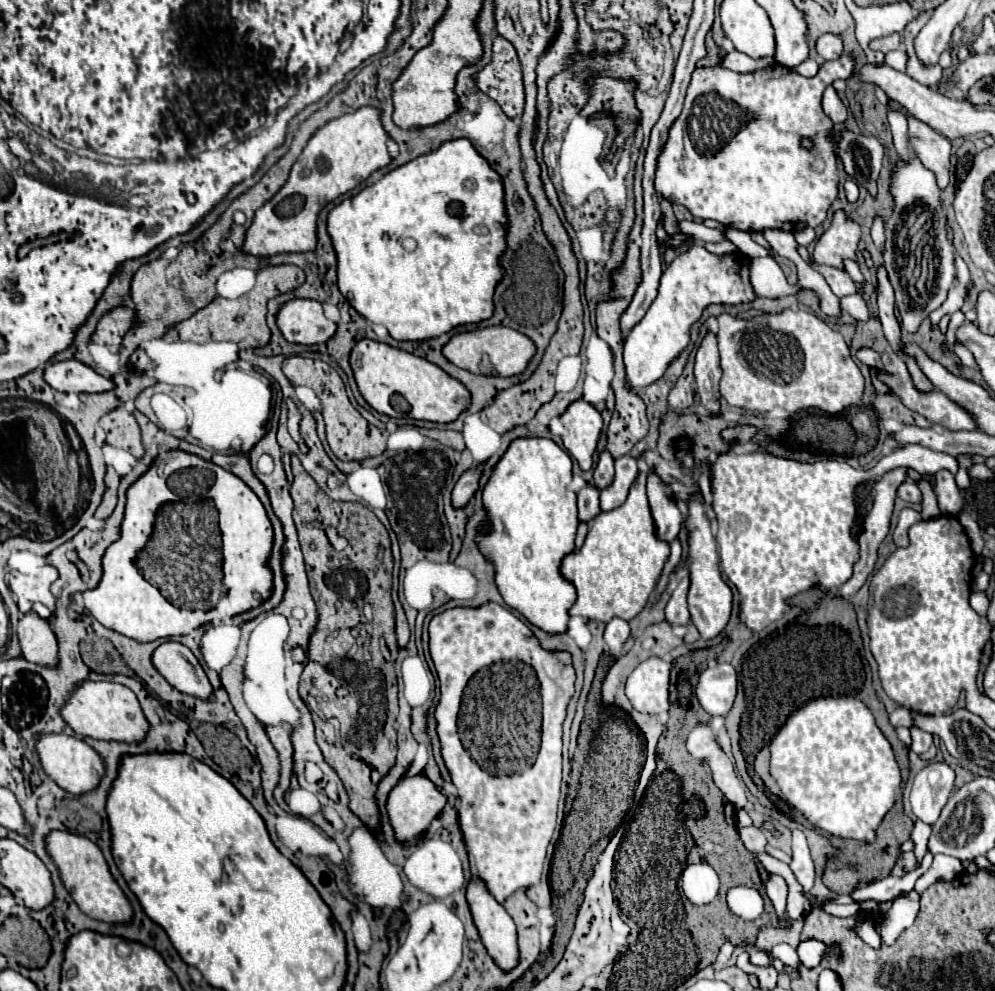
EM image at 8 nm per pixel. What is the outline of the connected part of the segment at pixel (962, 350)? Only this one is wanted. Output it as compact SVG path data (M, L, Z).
M962 342L956 344L954 352L956 352L956 356L960 358L960 362L962 362L964 366L968 366L968 368L972 368L972 370L978 370L978 366L976 366L976 362L974 362L974 358L972 358L972 352L970 352Z

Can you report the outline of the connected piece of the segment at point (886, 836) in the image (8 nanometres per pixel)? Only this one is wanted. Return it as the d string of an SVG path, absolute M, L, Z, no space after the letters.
M898 796L894 808L882 820L878 834L876 834L876 840L872 844L864 844L864 842L858 842L858 840L842 840L842 838L830 836L830 842L838 848L838 856L834 860L830 860L828 866L826 866L826 872L824 872L824 878L822 878L824 884L834 894L852 894L852 890L860 882L876 882L876 880L890 876L896 860L900 858L900 846L902 846L902 842L910 840L912 828L914 828L914 824L902 812L902 800Z

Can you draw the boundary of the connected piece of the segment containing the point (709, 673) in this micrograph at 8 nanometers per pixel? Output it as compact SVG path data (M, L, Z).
M716 664L700 674L696 688L700 706L710 716L726 716L738 690L738 673L732 664Z

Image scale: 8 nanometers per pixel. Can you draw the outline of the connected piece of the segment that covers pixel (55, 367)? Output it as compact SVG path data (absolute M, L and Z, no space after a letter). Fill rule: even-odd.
M66 360L48 366L44 378L58 392L100 394L116 388L116 384L110 378L100 376L96 370L78 360Z

